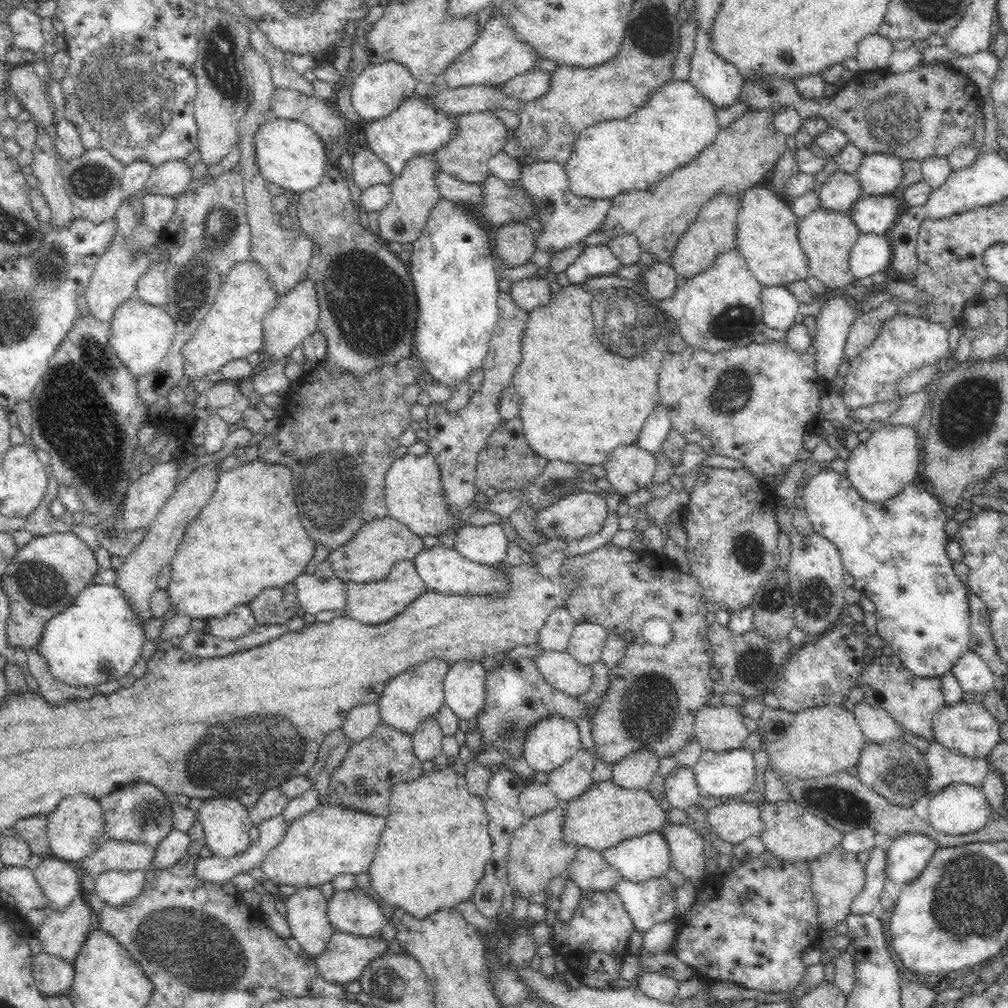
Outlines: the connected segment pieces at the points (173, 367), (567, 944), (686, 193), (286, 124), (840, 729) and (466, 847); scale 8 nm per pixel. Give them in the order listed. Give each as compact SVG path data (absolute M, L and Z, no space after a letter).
M232 168L216 178L202 177L192 180L188 188L174 197L175 210L167 222L160 240L166 244L170 258L166 260L165 279L167 280L167 303L163 306L166 312L174 319L176 334L166 356L145 375L136 380L138 397L150 406L160 398L167 396L170 389L178 384L184 376L184 357L182 348L192 338L204 316L208 314L212 303L224 282L228 271L236 263L251 259L250 225L246 217L246 199L243 176L238 168Z
M615 888L585 890L572 916L567 921L557 919L552 926L551 940L555 955L563 958L581 985L608 990L614 989L614 982L620 980L622 962L628 955L630 935L634 931L634 923Z
M748 110L744 116L736 118L728 127L720 128L712 144L709 144L687 165L673 170L664 180L655 182L646 190L631 190L616 194L611 198L612 204L604 222L596 231L603 232L609 238L619 234L634 234L642 252L650 252L659 262L669 263L678 240L694 222L709 198L720 193L728 193L728 195L742 193L748 187L760 182L764 174L774 168L774 164L786 149L786 135L776 130L773 124L775 114L772 110Z
M271 118L254 136L256 163L264 180L278 184L292 193L303 193L316 188L328 166L326 147L318 133L304 122L290 119Z
M840 705L815 706L800 712L765 706L757 723L756 731L764 737L760 748L768 751L769 768L782 782L790 775L807 779L855 766L866 743L855 714Z
M446 765L444 768L434 768L433 770L420 775L416 780L399 782L395 784L391 794L391 804L389 805L389 815L387 816L386 826L380 836L374 860L367 870L370 876L371 889L382 897L386 904L402 907L408 913L414 915L416 919L436 913L440 909L449 909L455 907L456 904L470 900L474 894L476 884L480 882L483 876L485 866L490 862L492 843L490 833L488 833L488 817L484 810L483 800L481 796L472 795L467 789L465 775L459 774L453 767Z

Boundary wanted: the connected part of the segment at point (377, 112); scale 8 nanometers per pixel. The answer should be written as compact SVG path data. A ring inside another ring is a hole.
M394 60L372 63L358 68L352 75L351 102L361 119L369 123L392 114L405 98L414 94L416 84L408 67Z

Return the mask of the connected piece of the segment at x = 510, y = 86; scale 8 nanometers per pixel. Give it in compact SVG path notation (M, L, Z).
M532 70L511 78L500 85L500 89L506 95L522 99L526 104L546 94L550 90L550 80L552 80L552 72Z

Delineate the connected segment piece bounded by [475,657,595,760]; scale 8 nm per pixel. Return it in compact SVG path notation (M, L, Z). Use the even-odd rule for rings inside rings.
M518 657L515 660L504 658L500 664L487 671L484 684L484 708L475 718L481 733L483 750L492 747L508 753L511 760L523 756L526 732L537 720L550 715L564 715L577 720L582 716L591 717L595 712L595 705L587 705L546 683L534 660L528 657Z

